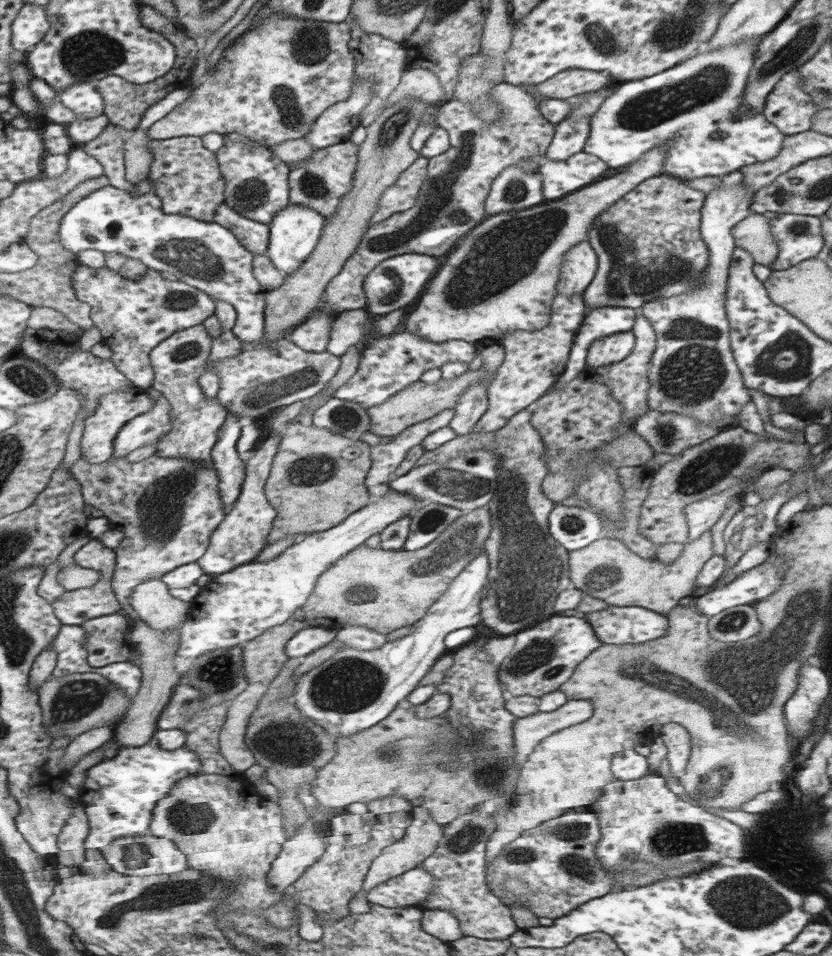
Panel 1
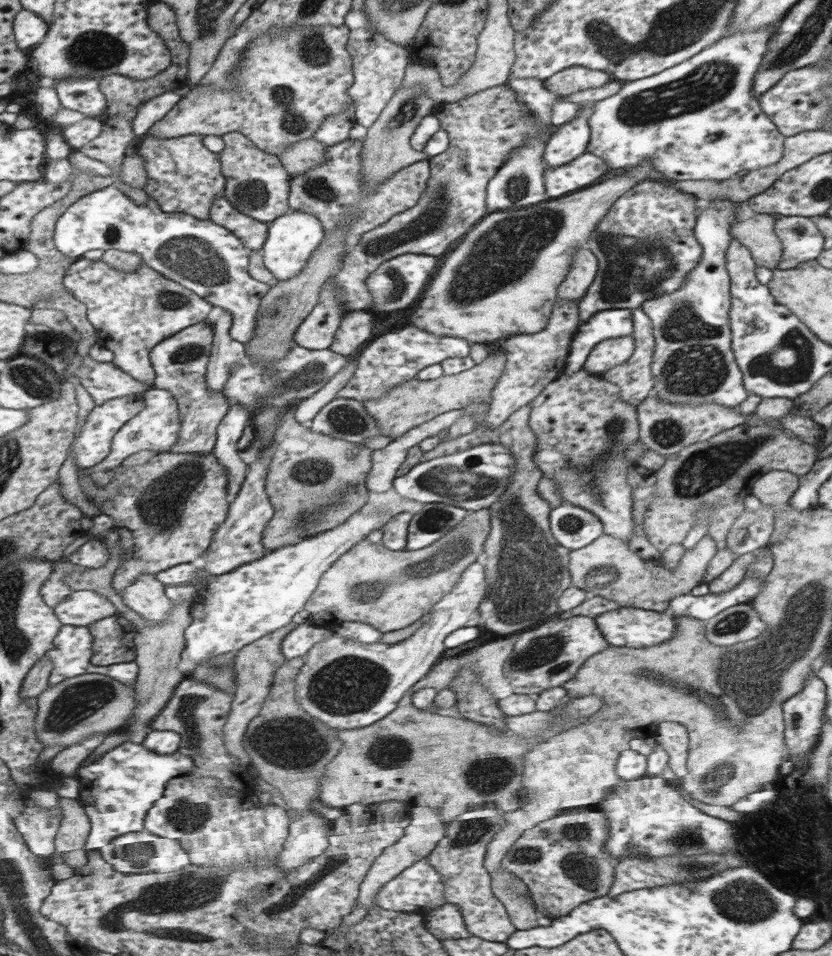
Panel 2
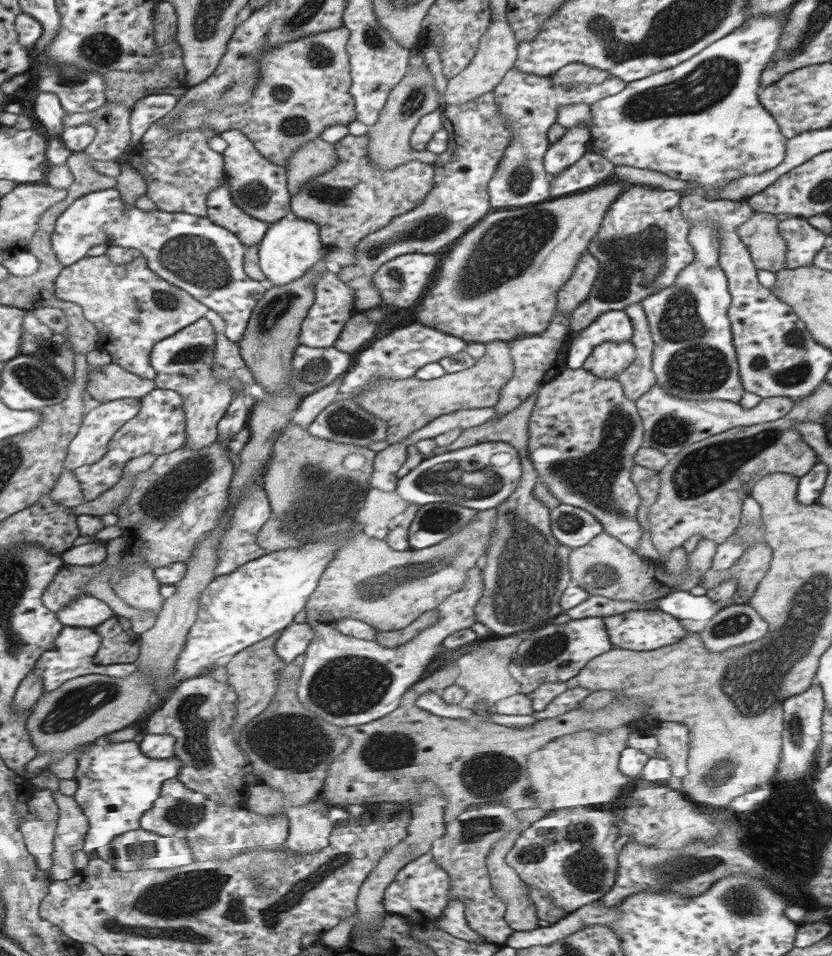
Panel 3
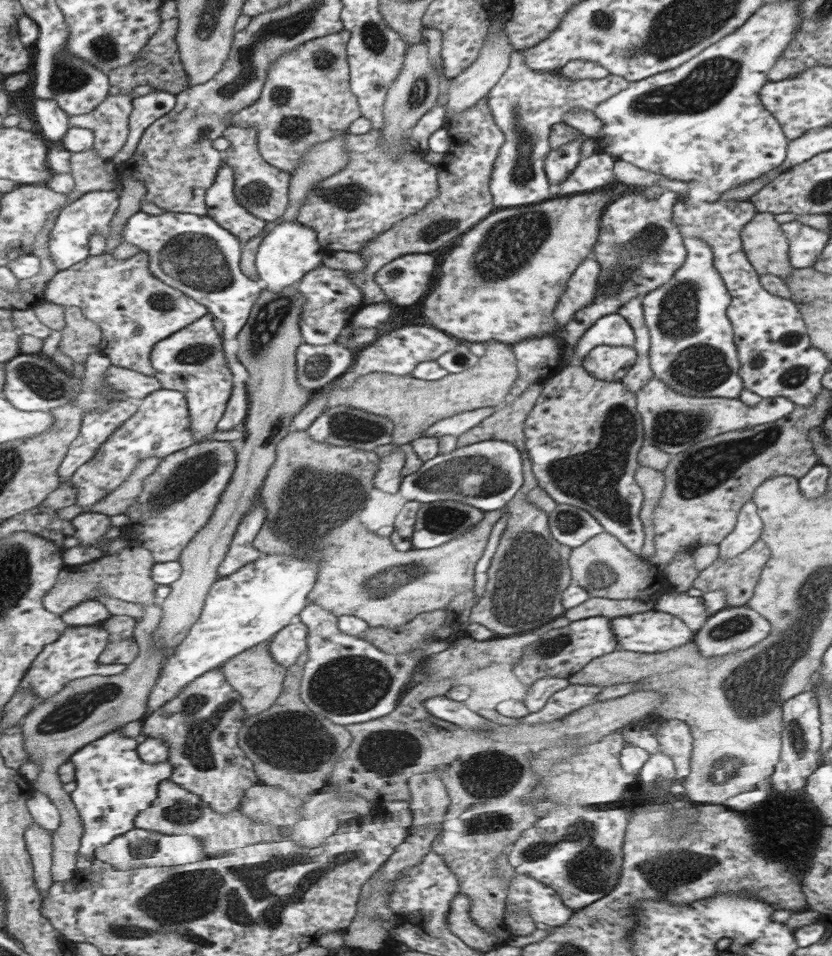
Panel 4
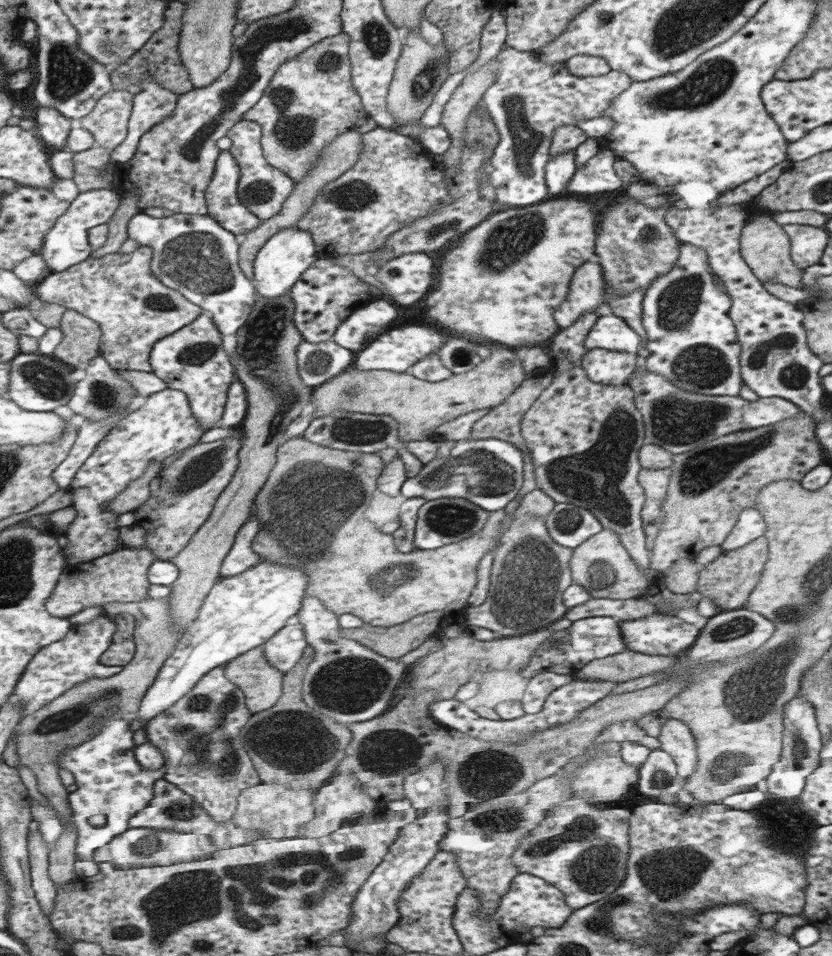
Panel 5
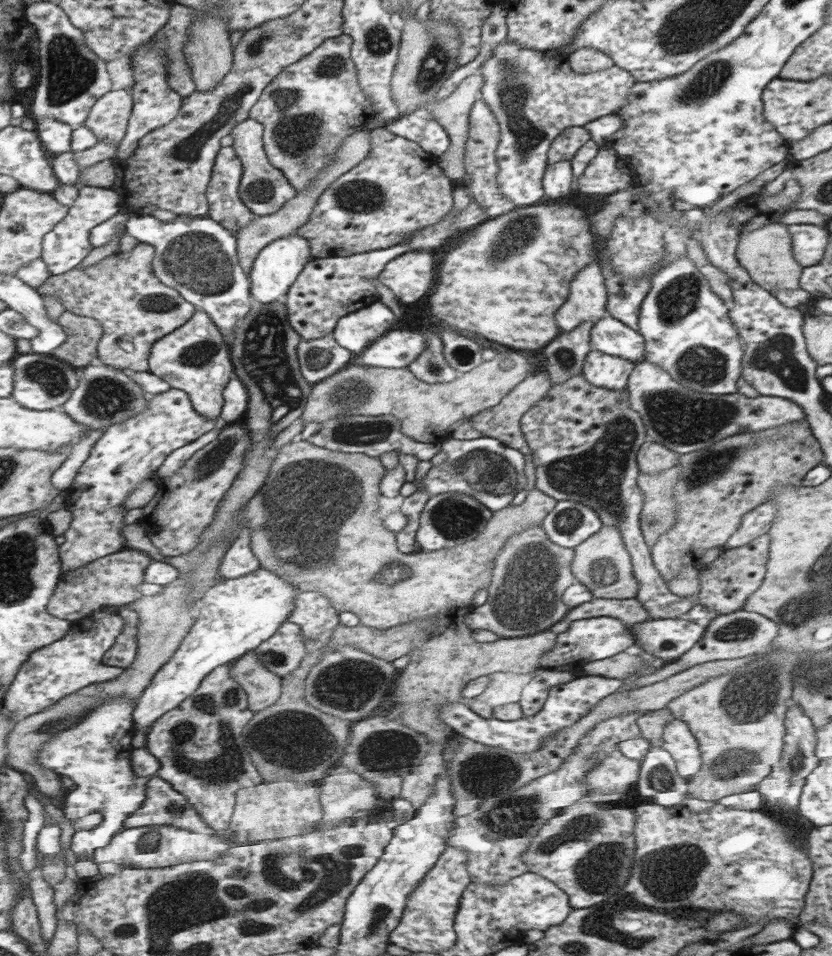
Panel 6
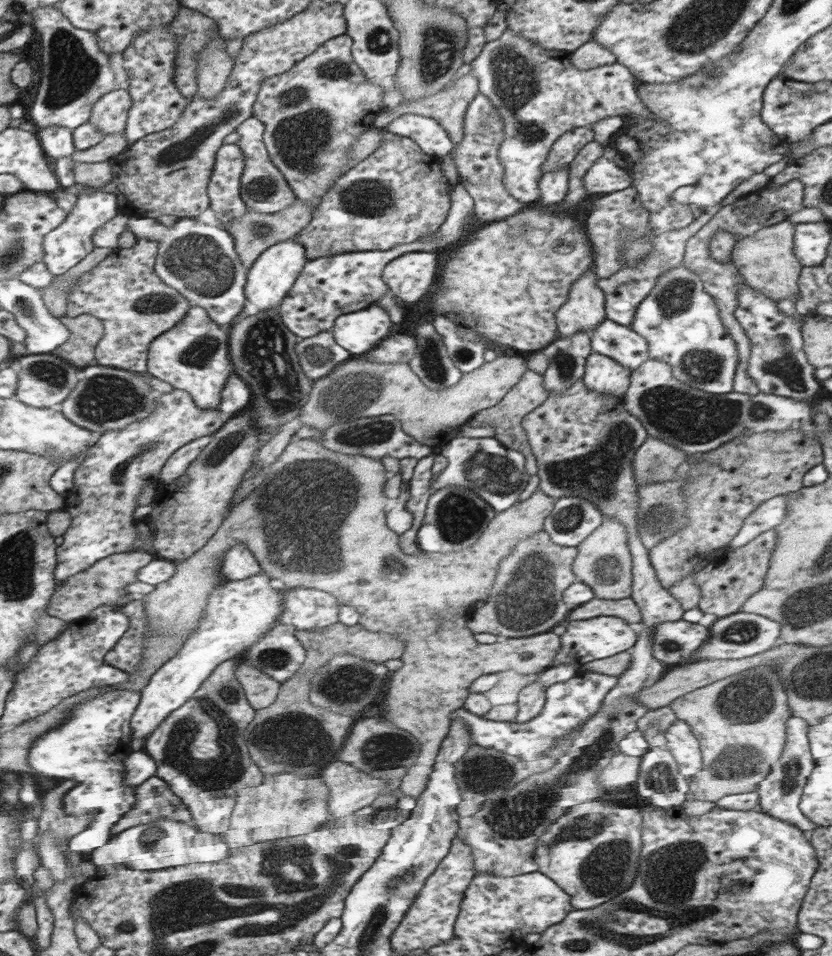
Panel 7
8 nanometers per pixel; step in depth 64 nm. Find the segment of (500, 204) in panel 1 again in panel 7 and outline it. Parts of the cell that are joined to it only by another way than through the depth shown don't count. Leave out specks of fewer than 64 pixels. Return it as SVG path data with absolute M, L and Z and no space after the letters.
M509 26L497 40L489 40L475 62L467 66L471 68L469 74L479 82L479 92L499 108L505 120L505 140L499 150L501 164L505 166L505 184L511 196L527 206L537 202L541 168L559 136L575 128L591 128L595 122L611 116L659 120L637 96L635 78L625 66L615 62L611 66L579 70L573 64L573 54L543 48Z

